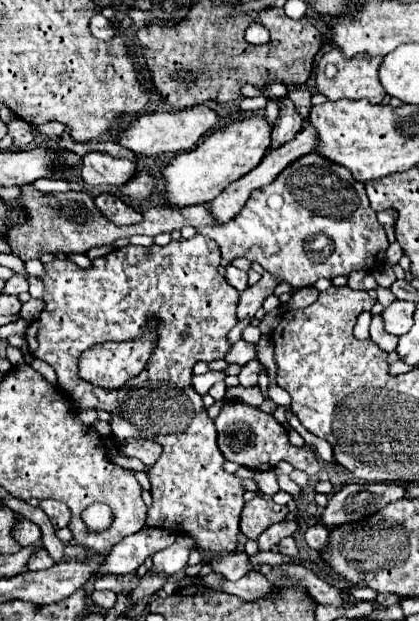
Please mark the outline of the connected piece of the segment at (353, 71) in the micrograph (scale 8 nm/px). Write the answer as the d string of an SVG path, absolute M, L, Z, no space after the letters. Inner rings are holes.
M331 49L329 53L325 53L319 59L319 63L315 67L315 87L329 101L337 101L337 99L351 99L351 101L367 99L371 105L379 105L383 101L383 97L385 97L385 89L383 89L383 85L377 79L377 71L379 71L381 59L383 57L369 57L369 55L357 55L353 59L343 59L339 49ZM327 65L335 65L337 67L337 73L333 77L325 75Z

